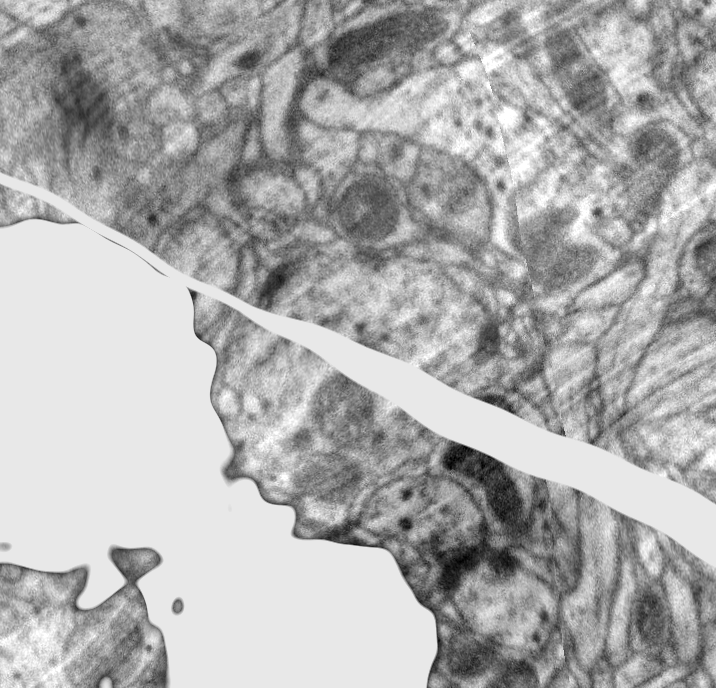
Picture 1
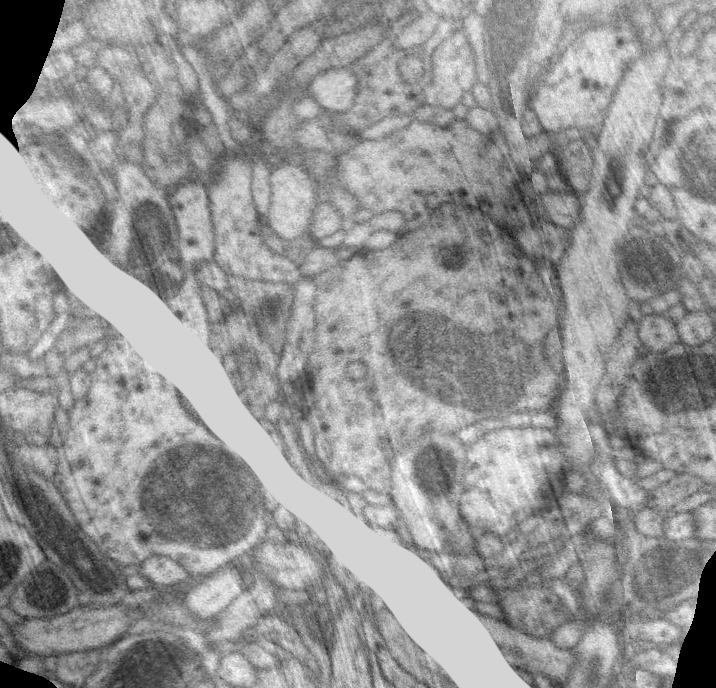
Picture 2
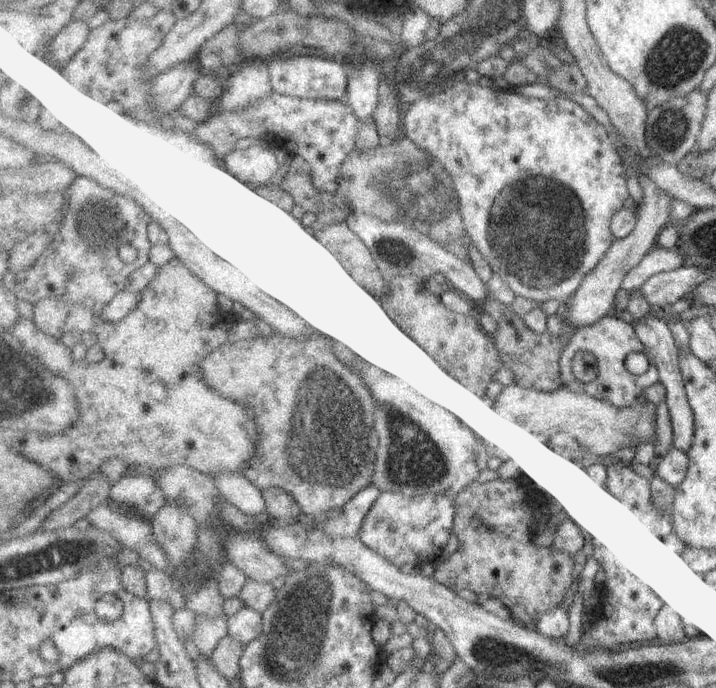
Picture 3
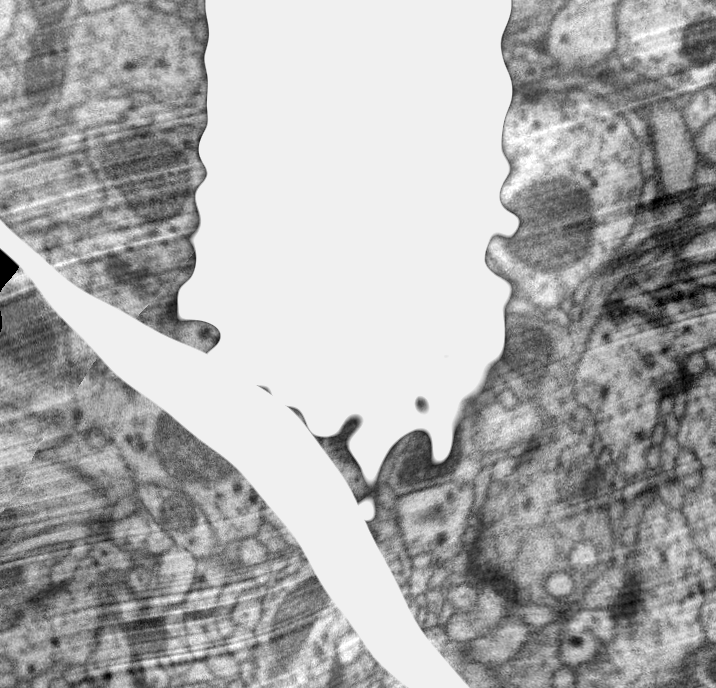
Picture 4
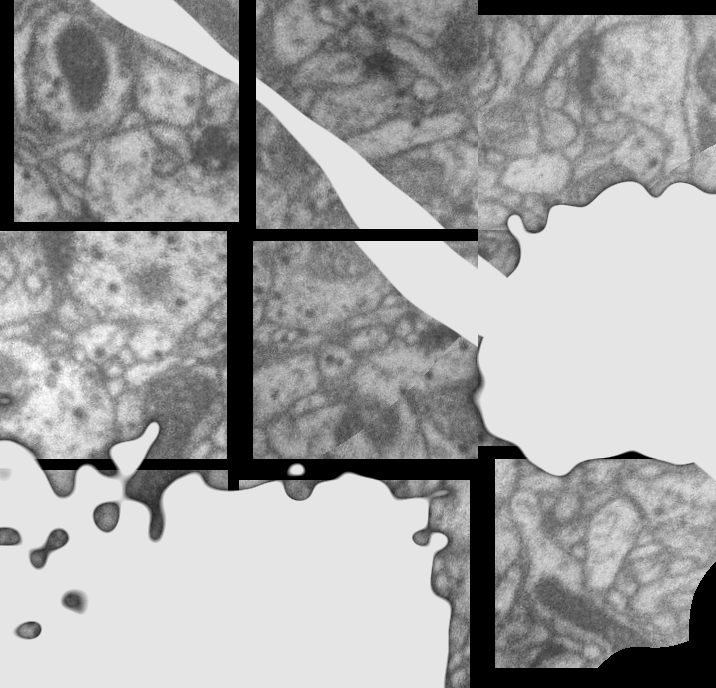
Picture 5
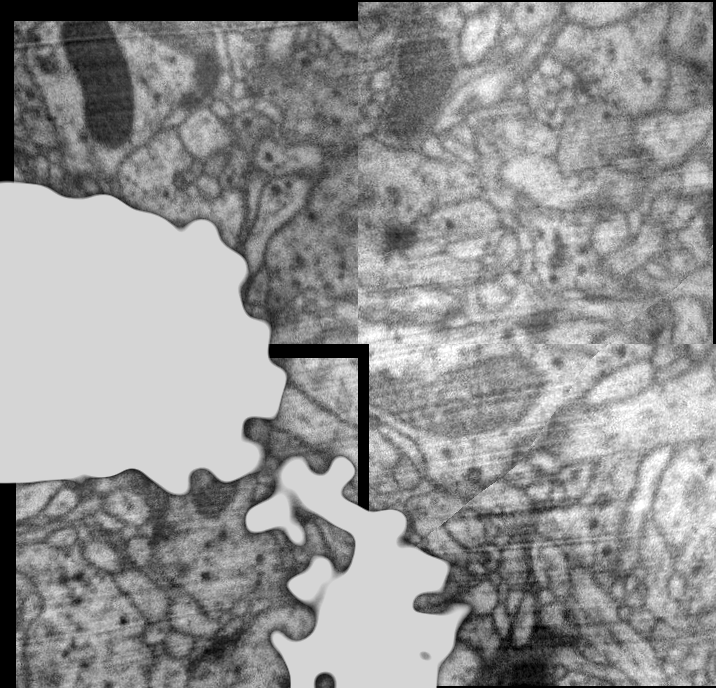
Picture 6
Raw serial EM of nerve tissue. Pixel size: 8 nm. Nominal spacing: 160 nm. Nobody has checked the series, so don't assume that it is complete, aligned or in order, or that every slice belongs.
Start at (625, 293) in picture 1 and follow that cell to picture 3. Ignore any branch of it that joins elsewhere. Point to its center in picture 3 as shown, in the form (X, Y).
(660, 261)

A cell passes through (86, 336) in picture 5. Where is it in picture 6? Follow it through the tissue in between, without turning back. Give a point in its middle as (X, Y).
(281, 197)

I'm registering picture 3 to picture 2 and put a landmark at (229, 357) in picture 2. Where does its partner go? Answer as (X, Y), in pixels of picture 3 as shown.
(436, 191)

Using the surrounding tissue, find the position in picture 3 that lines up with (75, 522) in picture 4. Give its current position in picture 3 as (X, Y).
(56, 505)

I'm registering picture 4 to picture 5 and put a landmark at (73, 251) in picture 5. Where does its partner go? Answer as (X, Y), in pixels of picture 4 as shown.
(615, 191)

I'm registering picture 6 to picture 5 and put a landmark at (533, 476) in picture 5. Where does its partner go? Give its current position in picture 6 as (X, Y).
(543, 473)

